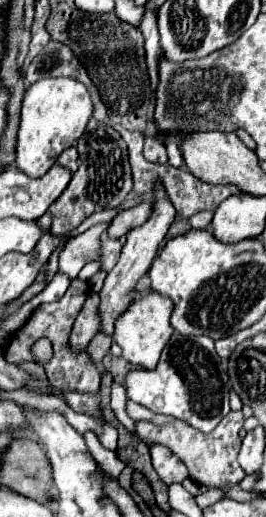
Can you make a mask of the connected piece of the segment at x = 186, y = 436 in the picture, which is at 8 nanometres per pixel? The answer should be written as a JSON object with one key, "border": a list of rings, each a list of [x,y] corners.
{"border":[[[240,411],[228,413],[214,431],[202,433],[194,427],[190,427],[184,421],[174,421],[168,425],[154,425],[150,421],[136,421],[136,435],[144,443],[158,443],[166,445],[178,459],[184,461],[184,465],[190,471],[190,479],[194,479],[198,485],[204,487],[234,487],[244,477],[246,471],[238,463],[238,451],[240,451],[240,437],[238,431],[242,429],[244,415]]]}

